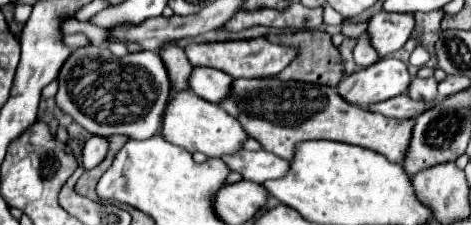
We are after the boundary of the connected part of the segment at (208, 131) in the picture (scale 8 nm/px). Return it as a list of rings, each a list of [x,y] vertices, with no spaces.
[[[181,91],[173,97],[173,101],[169,103],[165,117],[163,117],[161,135],[169,143],[187,149],[189,153],[201,151],[207,157],[217,157],[217,159],[241,151],[243,143],[249,139],[247,133],[243,131],[243,127],[239,125],[239,121],[235,121],[235,117],[231,117],[219,105],[213,105],[213,103],[197,97],[191,91]]]

